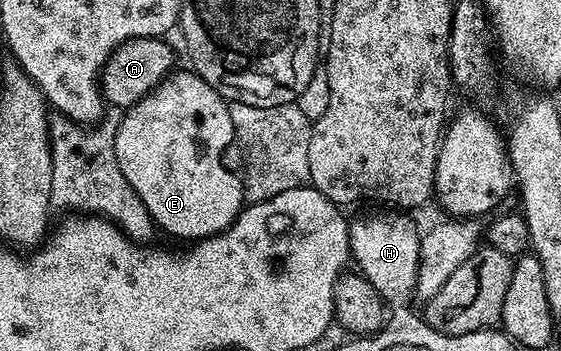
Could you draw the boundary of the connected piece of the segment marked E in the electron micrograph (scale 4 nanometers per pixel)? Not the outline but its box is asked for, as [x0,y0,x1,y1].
[112,69,244,240]

